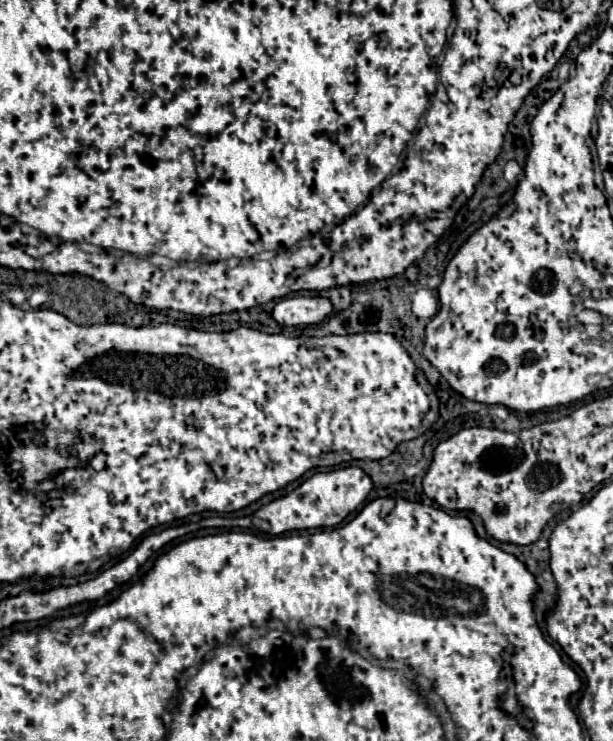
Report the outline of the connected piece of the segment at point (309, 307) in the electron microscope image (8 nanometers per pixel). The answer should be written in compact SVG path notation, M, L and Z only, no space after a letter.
M296 296L280 300L274 310L272 318L280 326L308 326L322 322L332 312L332 304L328 298L322 296Z

